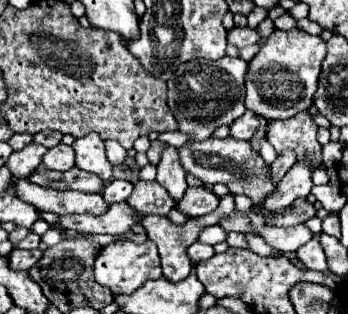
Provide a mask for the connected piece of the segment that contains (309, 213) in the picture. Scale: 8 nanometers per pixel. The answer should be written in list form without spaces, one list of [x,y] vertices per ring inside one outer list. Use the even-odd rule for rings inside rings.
[[[299,198],[299,200],[295,200],[295,208],[293,210],[289,210],[283,216],[277,216],[273,222],[271,222],[269,214],[271,212],[265,210],[265,222],[267,224],[275,224],[275,226],[295,226],[295,224],[303,224],[305,220],[313,218],[315,216],[315,208],[305,198]]]

